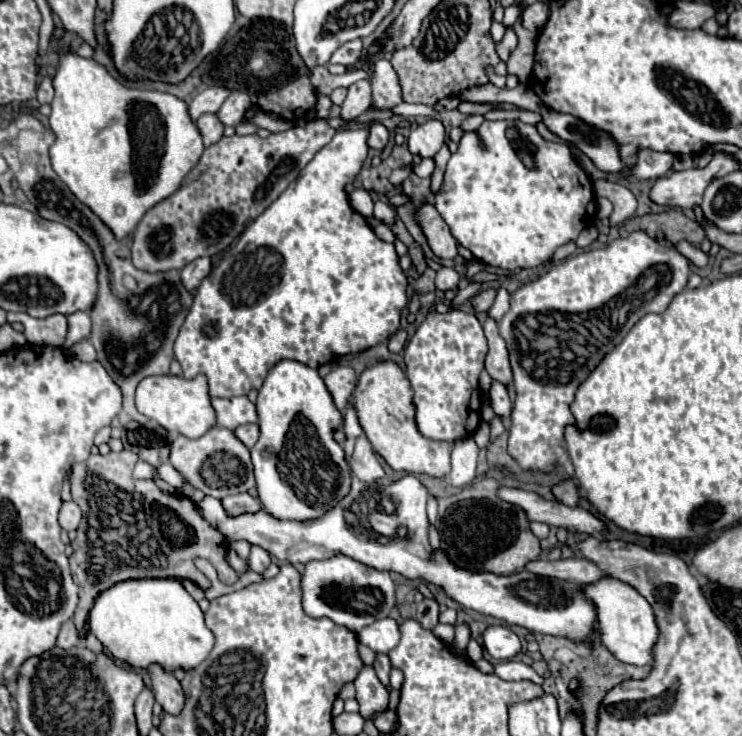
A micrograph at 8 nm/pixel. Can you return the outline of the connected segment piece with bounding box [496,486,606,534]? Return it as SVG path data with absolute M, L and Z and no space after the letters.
M500 486L496 490L496 496L502 502L510 502L510 504L522 508L530 522L534 522L534 520L536 522L546 522L550 526L570 528L570 530L578 530L578 532L586 532L586 534L594 534L594 532L604 532L606 530L604 522L598 520L588 510L570 508L570 506L564 506L560 502L546 500L546 498L538 496L536 492Z

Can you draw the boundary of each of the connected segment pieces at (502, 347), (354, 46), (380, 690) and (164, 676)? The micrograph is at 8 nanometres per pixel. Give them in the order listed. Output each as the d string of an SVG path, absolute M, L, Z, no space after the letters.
M486 318L484 332L488 338L488 356L486 356L486 372L492 376L492 380L498 380L502 384L512 382L512 370L508 362L508 350L504 338L498 334L498 322L492 318Z
M358 38L358 40L350 40L350 42L342 44L342 46L332 54L330 62L332 62L332 64L350 66L350 64L354 64L354 62L362 56L362 52L364 52L364 48L362 48L362 40L360 40L360 38Z
M364 666L354 680L356 686L356 700L360 704L360 714L370 718L380 710L386 710L388 696L384 694L384 684L378 680L372 666Z
M158 664L148 666L148 674L152 678L152 688L154 688L156 702L162 704L164 712L180 714L180 710L184 706L184 692L182 692L180 682L174 678L174 674L166 672Z

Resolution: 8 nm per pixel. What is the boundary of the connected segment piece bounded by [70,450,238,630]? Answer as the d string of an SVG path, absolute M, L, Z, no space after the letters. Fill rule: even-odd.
M130 450L122 452L110 452L108 456L96 454L90 456L86 462L78 462L70 470L70 490L72 490L72 500L82 508L82 524L76 532L76 540L72 542L74 554L70 558L70 568L74 582L80 588L80 602L78 608L72 616L72 622L76 624L78 630L84 628L88 620L88 612L96 600L96 596L110 586L124 582L124 580L138 580L138 578L186 578L192 580L196 586L202 590L210 588L210 580L194 566L196 558L208 560L216 572L220 582L224 584L234 584L238 580L238 574L226 560L226 540L220 530L210 526L198 510L196 504L182 496L182 494L164 494L152 480L136 480L132 478L132 468L138 462L138 456ZM140 552L150 552L148 556L152 558L142 558Z

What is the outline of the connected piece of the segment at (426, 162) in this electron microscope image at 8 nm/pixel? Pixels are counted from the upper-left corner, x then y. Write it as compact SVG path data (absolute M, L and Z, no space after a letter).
M424 158L420 164L412 166L412 172L420 178L428 178L434 172L434 160L432 158Z

